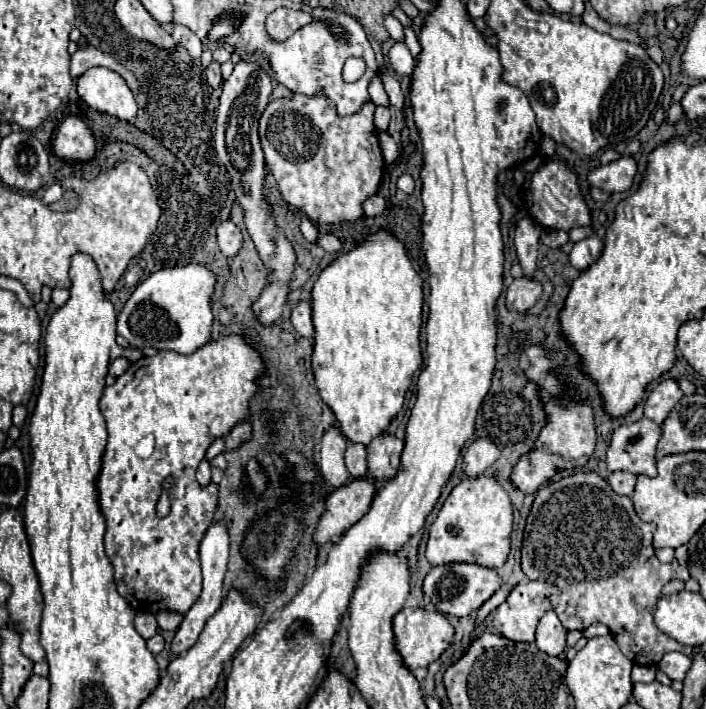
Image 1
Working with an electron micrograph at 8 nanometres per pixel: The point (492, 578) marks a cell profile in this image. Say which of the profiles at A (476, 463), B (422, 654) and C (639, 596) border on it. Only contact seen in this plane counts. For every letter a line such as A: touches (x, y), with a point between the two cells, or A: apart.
A: apart
B: touches (439, 610)
C: apart

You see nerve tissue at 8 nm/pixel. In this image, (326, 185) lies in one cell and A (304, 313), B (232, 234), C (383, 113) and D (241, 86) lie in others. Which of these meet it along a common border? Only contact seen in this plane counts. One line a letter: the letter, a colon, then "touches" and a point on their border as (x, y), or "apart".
A: apart
B: apart
C: touches (373, 119)
D: touches (259, 136)

